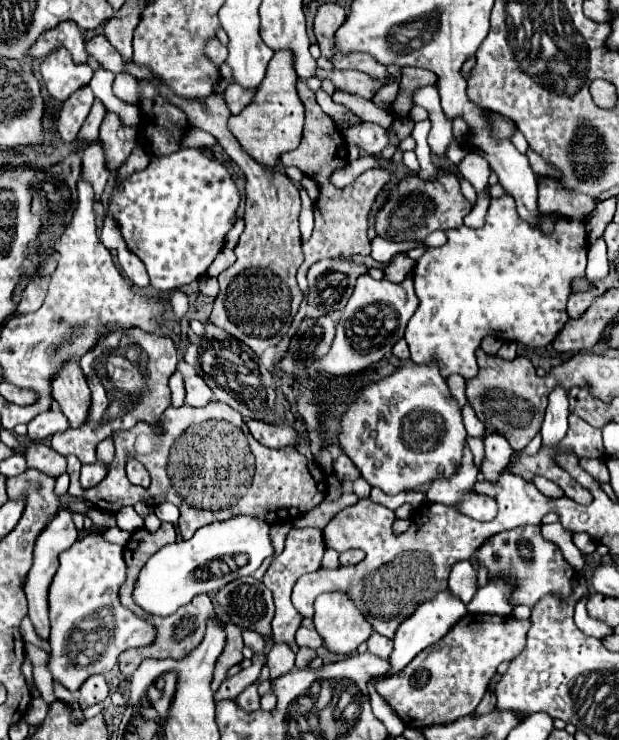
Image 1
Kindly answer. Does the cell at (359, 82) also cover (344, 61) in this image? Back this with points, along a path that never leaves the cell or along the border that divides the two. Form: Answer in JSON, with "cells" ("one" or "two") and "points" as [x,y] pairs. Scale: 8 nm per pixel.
{"cells":"two","points":[[334,68],[342,70],[352,69],[362,71],[363,73],[367,73],[367,75],[374,77],[375,79],[386,79],[388,74]]}

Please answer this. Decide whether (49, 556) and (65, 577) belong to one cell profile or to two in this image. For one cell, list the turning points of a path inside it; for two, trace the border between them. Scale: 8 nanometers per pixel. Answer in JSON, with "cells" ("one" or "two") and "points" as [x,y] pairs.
{"cells":"two","points":[[48,640],[50,635],[49,587],[60,565],[59,555],[62,555],[63,551],[74,545],[82,534]]}

